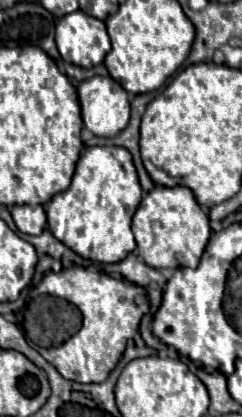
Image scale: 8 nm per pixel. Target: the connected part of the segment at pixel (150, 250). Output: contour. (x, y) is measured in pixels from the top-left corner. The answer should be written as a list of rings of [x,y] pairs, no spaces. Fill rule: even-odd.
[[[156,186],[150,190],[134,218],[132,218],[132,232],[138,244],[138,256],[152,268],[178,268],[178,266],[188,266],[196,268],[200,262],[200,256],[208,244],[208,238],[212,234],[208,216],[202,212],[198,206],[194,194],[190,188],[184,186]],[[182,256],[182,258],[178,258]]]

